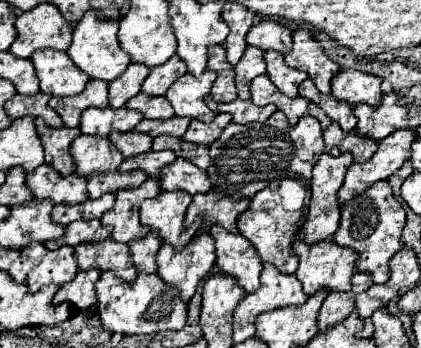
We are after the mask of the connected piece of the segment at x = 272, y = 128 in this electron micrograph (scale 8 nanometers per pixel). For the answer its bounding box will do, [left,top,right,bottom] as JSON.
[207,110,337,198]

